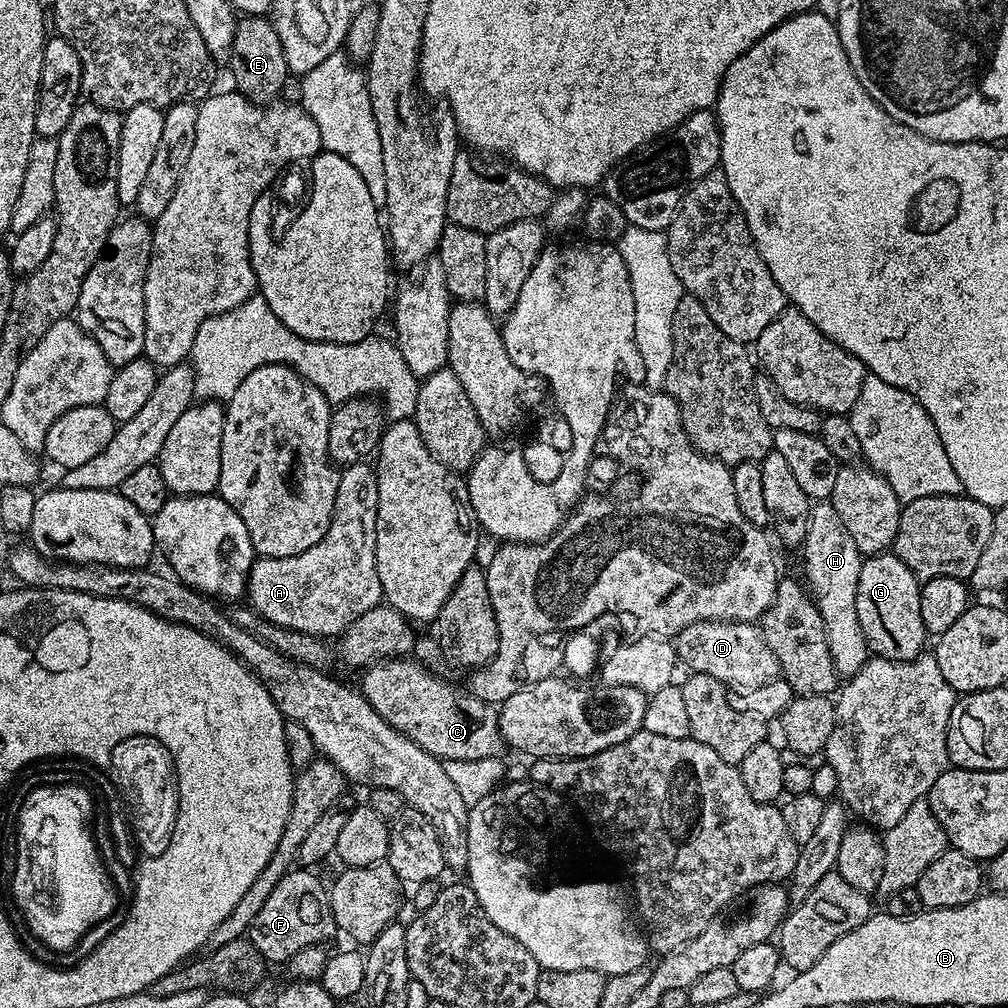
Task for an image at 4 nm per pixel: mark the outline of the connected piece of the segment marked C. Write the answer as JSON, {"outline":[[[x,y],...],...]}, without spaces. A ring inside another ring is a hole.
{"outline":[[[393,658],[377,662],[363,673],[364,697],[374,706],[377,714],[396,732],[409,736],[415,744],[431,756],[445,760],[481,760],[491,756],[499,757],[500,751],[505,751],[506,741],[500,730],[500,713],[493,705],[480,700],[477,696],[465,694],[456,700],[456,692],[444,680],[439,680],[428,668],[423,668],[413,658]]]}

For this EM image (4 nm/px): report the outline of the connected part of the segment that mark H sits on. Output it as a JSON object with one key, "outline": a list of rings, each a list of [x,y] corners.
{"outline":[[[813,503],[806,526],[806,538],[802,545],[803,552],[804,576],[808,579],[806,584],[824,623],[826,646],[830,646],[830,658],[841,677],[852,677],[870,657],[856,609],[862,554],[858,546],[854,546],[854,538],[846,534],[832,503]]]}

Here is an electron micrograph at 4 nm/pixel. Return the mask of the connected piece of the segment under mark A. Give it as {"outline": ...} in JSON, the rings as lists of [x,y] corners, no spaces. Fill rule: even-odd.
{"outline":[[[371,463],[347,465],[340,473],[336,509],[326,534],[310,550],[290,558],[256,558],[248,575],[246,600],[269,624],[321,638],[339,637],[366,610],[381,607],[384,591],[378,582],[376,527],[378,526],[378,478]]]}

